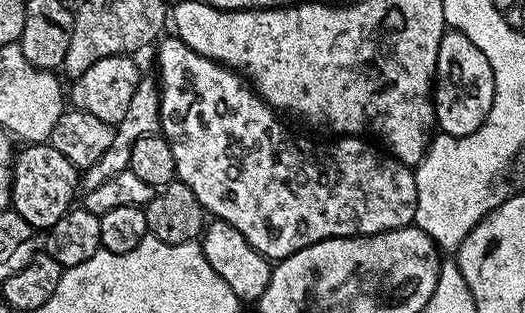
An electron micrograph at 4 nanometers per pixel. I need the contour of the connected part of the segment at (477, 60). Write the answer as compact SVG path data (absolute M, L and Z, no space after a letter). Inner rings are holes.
M455 30L445 31L438 46L438 62L434 81L434 103L436 105L436 123L439 131L446 136L465 136L474 134L478 126L490 114L494 102L494 74L490 62L466 34Z

